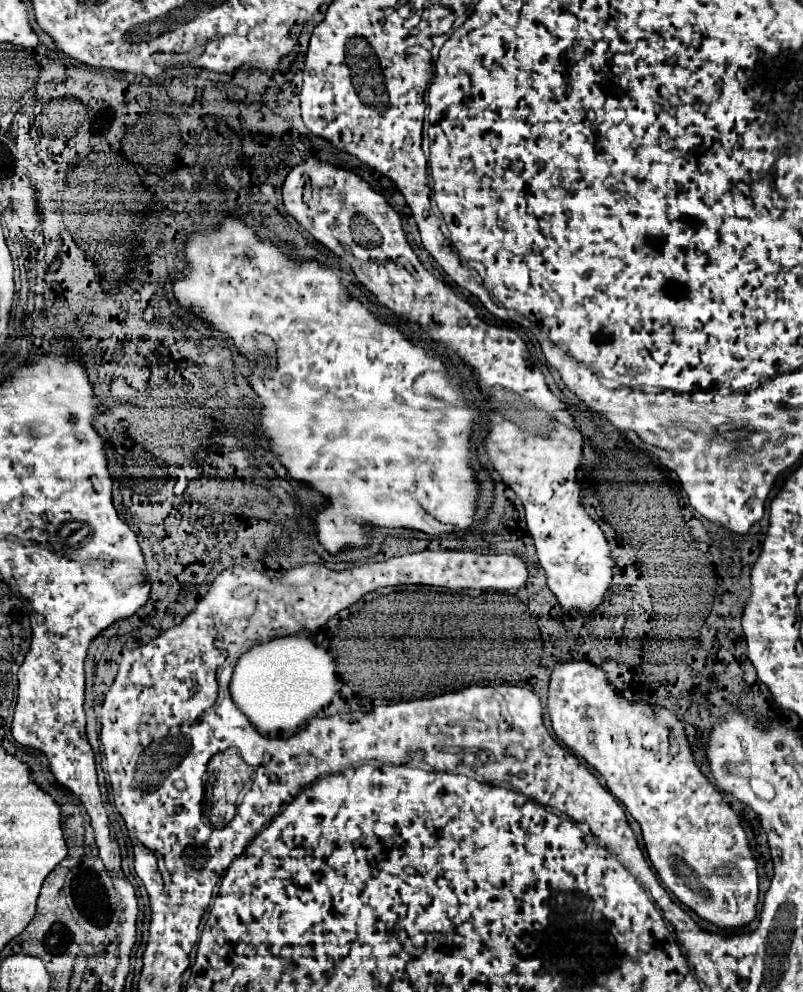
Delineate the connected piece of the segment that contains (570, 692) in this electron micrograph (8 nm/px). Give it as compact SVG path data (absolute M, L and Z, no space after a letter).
M559 662L555 666L549 682L547 710L555 736L605 778L609 792L621 800L639 822L647 856L665 888L693 912L721 928L749 924L757 916L757 864L739 816L695 766L683 724L665 708L641 700L627 702L617 696L615 688L609 686L605 672L587 662Z

